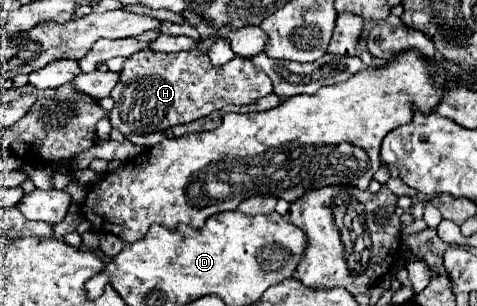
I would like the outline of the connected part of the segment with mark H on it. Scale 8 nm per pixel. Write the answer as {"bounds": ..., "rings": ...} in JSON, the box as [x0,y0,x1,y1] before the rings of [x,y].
{"bounds":[109,49,271,135],"rings":[[[147,49],[131,55],[123,65],[121,81],[111,91],[115,105],[109,113],[109,121],[123,135],[155,133],[205,117],[225,105],[249,105],[271,91],[271,79],[243,57],[233,57],[223,67],[215,67],[207,55],[195,51],[155,53]]]}

